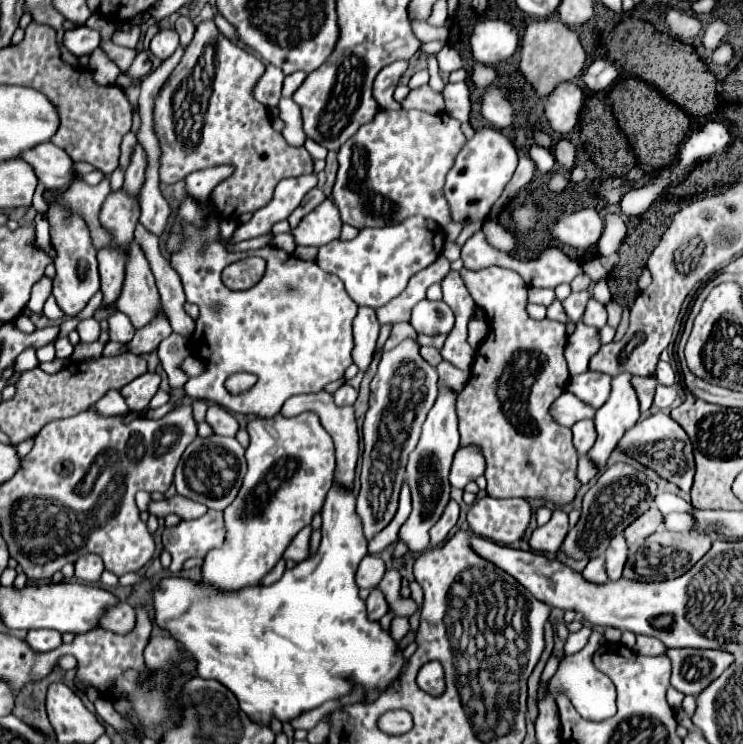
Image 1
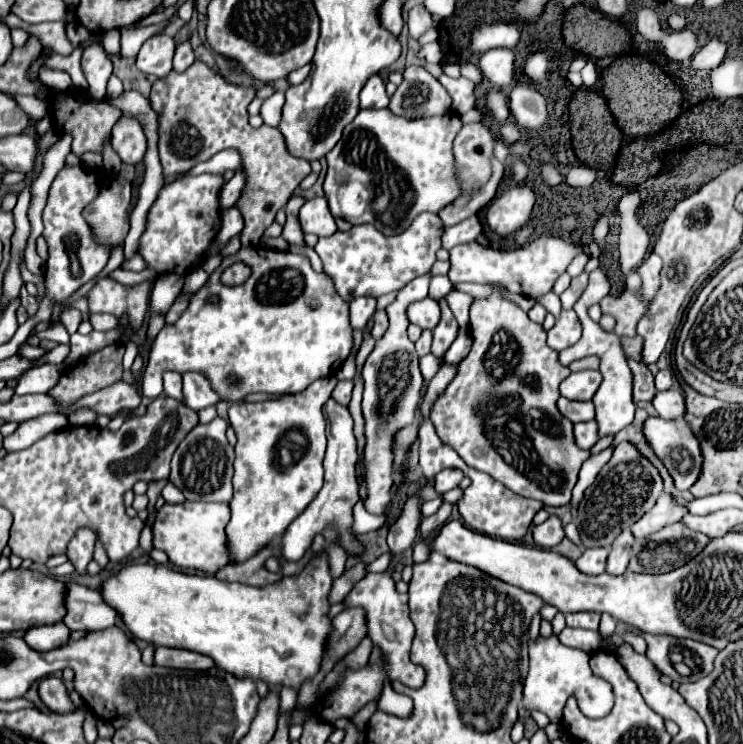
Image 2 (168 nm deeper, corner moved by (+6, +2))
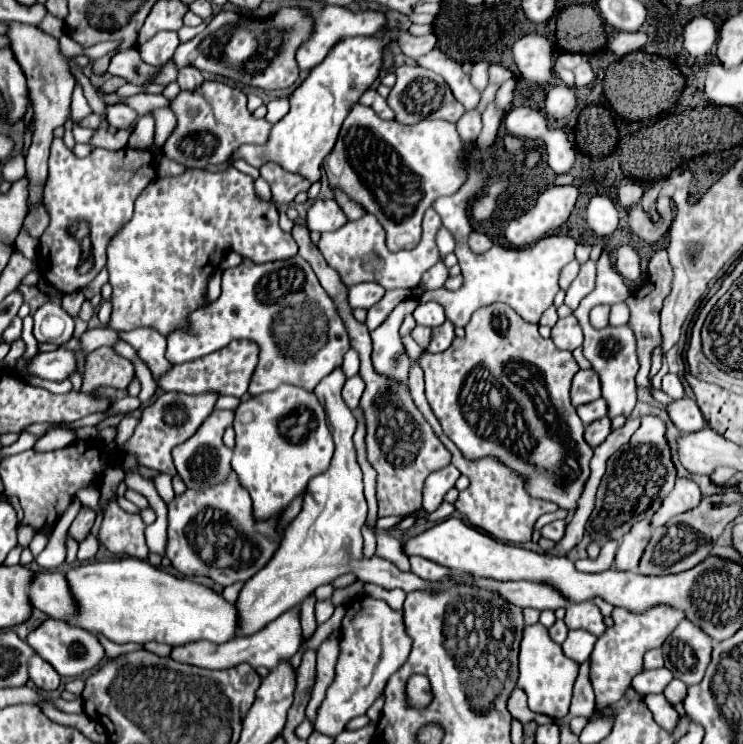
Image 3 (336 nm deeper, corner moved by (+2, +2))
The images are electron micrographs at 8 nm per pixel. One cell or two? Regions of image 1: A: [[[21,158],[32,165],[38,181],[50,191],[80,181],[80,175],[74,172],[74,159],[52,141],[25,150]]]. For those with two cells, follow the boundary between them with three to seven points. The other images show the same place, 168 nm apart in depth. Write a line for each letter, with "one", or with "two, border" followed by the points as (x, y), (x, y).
A: one

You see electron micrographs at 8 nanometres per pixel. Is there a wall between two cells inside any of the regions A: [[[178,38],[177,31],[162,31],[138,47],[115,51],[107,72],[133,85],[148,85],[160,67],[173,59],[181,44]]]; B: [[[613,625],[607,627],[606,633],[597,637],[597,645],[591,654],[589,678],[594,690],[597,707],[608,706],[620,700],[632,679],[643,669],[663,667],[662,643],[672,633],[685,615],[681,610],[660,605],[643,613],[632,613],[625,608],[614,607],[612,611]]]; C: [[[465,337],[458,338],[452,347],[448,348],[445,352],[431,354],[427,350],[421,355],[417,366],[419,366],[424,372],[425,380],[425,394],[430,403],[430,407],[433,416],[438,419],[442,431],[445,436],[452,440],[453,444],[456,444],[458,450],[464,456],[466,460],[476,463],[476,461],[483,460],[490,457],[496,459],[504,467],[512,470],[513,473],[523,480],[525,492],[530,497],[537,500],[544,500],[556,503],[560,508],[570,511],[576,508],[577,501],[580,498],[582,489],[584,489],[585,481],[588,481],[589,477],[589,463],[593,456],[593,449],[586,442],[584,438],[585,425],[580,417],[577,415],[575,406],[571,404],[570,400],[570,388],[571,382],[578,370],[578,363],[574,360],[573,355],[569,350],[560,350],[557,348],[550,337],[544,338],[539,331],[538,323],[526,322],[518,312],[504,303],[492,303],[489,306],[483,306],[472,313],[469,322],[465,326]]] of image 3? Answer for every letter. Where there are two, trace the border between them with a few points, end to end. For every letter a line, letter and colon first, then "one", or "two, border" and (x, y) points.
A: two, border (137, 47), (139, 55), (147, 63), (159, 68)
B: two, border (660, 648), (650, 648), (643, 654), (643, 668)
C: one

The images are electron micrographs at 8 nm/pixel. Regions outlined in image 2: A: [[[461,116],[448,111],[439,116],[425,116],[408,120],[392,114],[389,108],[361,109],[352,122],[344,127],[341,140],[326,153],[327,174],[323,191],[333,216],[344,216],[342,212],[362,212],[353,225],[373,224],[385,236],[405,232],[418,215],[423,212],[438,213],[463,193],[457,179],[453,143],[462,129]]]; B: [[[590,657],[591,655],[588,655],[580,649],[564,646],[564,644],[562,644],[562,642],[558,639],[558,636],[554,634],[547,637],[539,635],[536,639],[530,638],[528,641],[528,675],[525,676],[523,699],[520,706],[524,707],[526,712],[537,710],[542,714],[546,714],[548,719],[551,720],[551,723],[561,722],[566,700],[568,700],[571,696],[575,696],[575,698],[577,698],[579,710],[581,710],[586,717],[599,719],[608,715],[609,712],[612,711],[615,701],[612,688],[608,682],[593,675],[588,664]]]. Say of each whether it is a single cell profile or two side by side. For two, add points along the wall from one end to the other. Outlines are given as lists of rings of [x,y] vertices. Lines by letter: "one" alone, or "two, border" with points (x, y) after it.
A: one
B: one

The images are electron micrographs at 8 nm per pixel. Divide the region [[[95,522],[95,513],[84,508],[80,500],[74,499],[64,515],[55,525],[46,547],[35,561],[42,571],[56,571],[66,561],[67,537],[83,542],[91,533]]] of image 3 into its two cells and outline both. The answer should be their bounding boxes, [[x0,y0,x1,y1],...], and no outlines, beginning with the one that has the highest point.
[[35,499,83,571],[67,508,95,542]]

